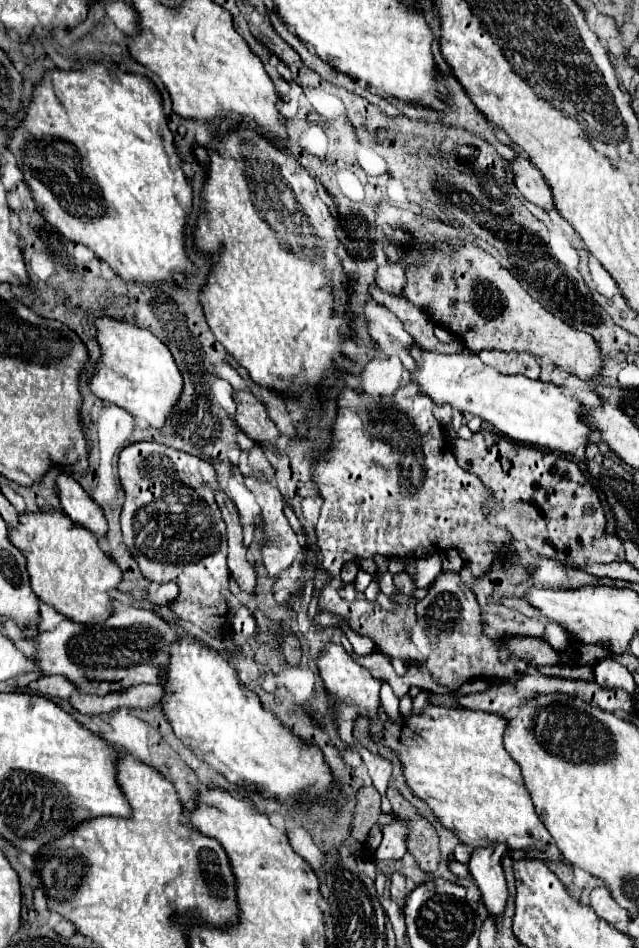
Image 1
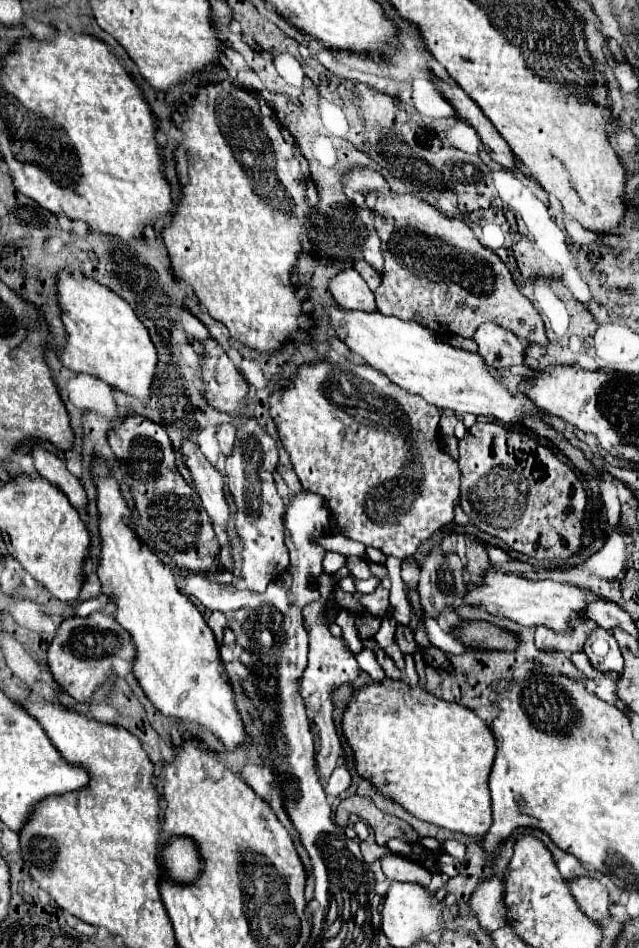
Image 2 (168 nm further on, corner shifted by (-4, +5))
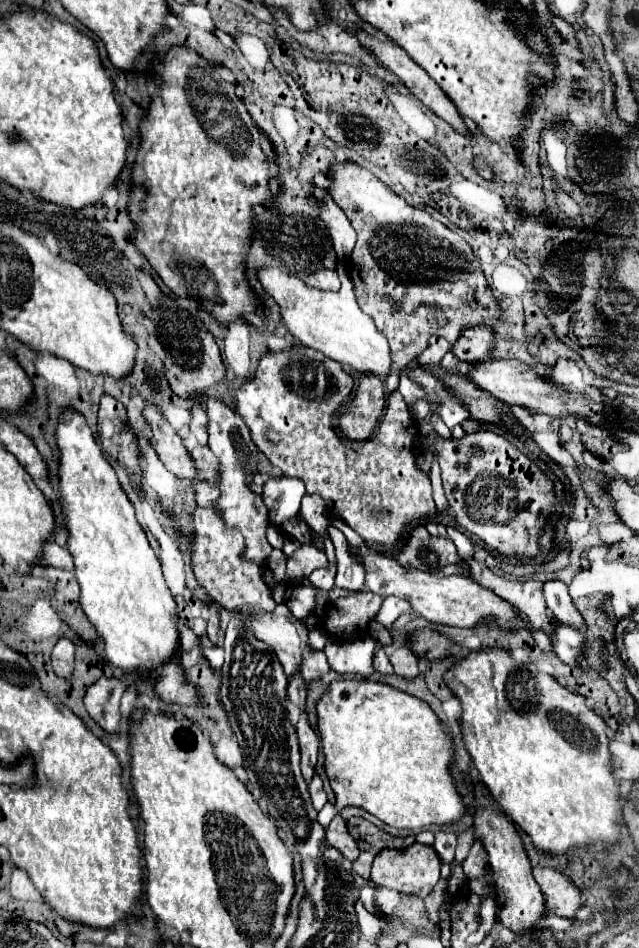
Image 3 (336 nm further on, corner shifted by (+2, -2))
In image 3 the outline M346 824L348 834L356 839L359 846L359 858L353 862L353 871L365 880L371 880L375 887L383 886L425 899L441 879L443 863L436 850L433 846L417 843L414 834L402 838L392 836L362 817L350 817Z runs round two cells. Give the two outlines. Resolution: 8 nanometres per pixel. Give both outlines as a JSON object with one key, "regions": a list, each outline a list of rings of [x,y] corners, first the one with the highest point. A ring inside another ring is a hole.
{"regions":[[[[350,817],[347,824],[348,834],[356,839],[359,858],[353,862],[353,871],[365,880],[371,879],[371,866],[374,858],[384,849],[404,849],[414,844],[415,835],[406,837],[392,836],[362,817]]],[[[415,841],[414,844],[404,849],[381,850],[374,858],[371,866],[371,882],[374,883],[375,887],[383,886],[399,893],[425,899],[432,892],[438,880],[441,879],[440,868],[443,863],[432,847]]]]}

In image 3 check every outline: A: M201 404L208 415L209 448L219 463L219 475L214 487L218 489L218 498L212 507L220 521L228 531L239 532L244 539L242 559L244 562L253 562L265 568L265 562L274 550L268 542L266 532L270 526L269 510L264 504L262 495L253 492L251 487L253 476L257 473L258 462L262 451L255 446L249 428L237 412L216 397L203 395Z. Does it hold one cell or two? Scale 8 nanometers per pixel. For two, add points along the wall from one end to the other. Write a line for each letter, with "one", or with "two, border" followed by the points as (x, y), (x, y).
A: one

